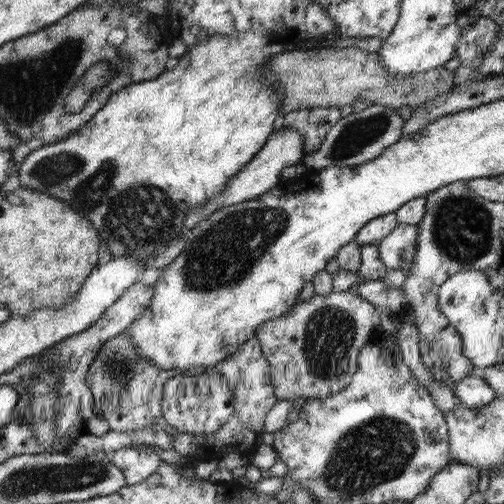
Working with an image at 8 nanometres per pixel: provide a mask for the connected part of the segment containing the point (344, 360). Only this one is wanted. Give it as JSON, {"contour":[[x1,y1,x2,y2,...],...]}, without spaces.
{"contour":[[355,288,299,300,284,317,263,322,255,336,270,362,275,395,293,401,300,396,314,399,338,394,352,381,360,349,374,340,378,324,378,308,360,298]]}

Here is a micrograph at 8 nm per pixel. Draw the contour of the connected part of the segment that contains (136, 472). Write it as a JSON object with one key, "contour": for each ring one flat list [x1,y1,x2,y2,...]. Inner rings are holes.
{"contour":[[126,447,110,454,111,463,123,470,126,485,135,485,156,472,162,462,152,447]]}

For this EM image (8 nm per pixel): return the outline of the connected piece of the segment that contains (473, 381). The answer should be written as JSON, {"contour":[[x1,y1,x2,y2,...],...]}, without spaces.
{"contour":[[479,372,451,385,454,396,457,396,461,404,469,409,487,405,497,397,494,389,484,381]]}

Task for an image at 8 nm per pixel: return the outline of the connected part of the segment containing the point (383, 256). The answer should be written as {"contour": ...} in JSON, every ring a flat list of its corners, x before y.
{"contour":[[398,223,392,234,377,246,380,261,388,268,408,273,416,251,418,227,411,224]]}

